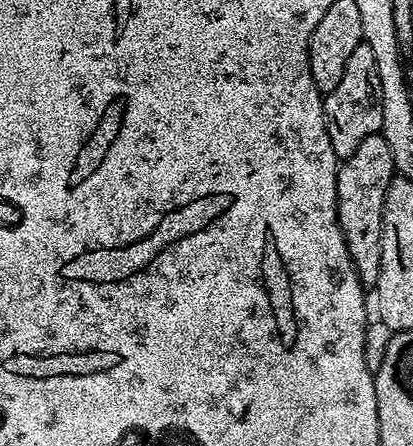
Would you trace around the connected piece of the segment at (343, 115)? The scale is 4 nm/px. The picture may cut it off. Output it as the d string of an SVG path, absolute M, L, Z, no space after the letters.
M366 43L354 47L338 87L334 87L334 91L330 91L324 97L324 118L326 131L330 135L330 147L334 147L334 155L338 159L354 155L354 151L358 151L358 146L369 135L381 132L382 85L378 79L374 51Z

